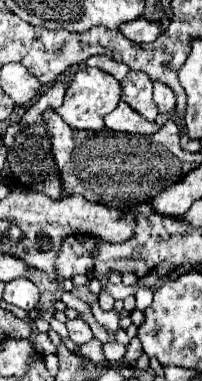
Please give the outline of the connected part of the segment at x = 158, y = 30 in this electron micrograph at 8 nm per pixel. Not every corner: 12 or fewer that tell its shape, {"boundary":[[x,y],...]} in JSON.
{"boundary":[[138,18],[120,32],[136,44],[150,44],[162,34],[162,22]]}

